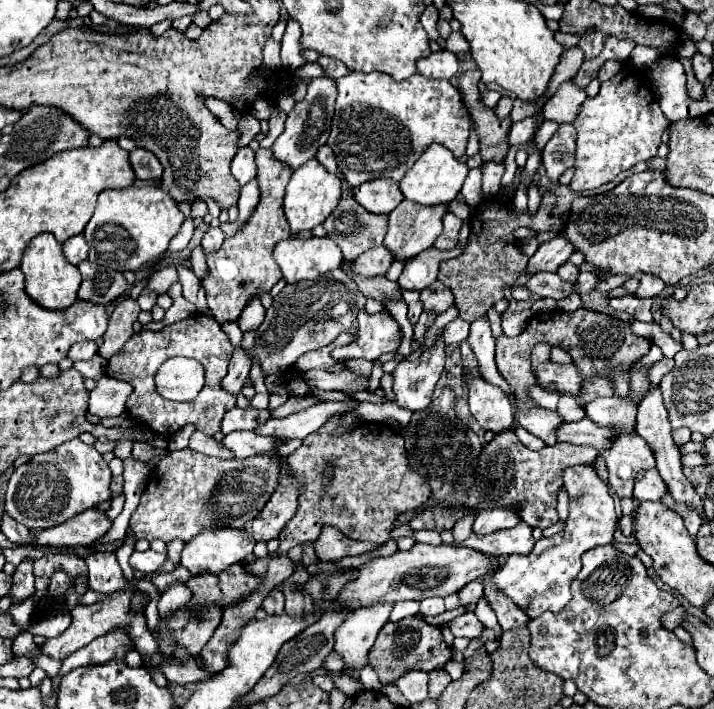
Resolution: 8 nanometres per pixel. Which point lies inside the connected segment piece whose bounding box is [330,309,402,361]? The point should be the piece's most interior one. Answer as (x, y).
(379, 333)

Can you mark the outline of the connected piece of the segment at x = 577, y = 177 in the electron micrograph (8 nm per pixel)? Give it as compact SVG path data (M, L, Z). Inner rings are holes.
M618 71L610 81L600 85L600 93L596 97L588 97L580 105L580 113L572 125L578 133L578 147L574 161L576 173L570 181L570 189L580 193L614 181L618 173L640 161L650 161L656 155L660 137L668 129L670 121L664 117L652 89L640 85L632 73ZM640 141L642 147L638 147Z

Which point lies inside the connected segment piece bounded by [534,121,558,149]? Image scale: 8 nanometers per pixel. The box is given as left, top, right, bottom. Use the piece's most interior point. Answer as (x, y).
(547, 129)

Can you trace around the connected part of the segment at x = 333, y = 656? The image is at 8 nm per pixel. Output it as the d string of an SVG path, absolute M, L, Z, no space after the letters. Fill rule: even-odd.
M332 651L328 657L326 657L323 667L330 671L343 671L344 662L337 652Z

